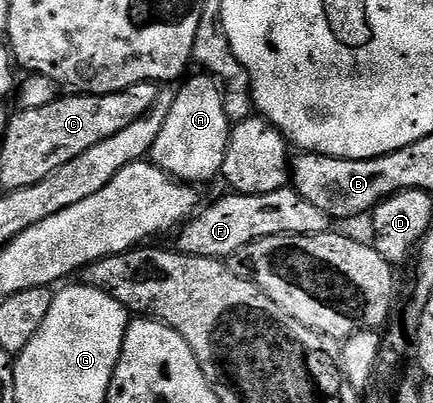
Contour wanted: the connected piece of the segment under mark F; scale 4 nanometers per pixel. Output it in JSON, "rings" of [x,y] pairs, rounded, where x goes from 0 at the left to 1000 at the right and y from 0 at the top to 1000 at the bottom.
{"rings":[[[677,462],[628,471],[628,481],[582,481],[580,486],[522,481],[515,496],[503,496],[497,506],[471,516],[409,568],[409,623],[436,635],[520,648],[564,610],[600,591],[727,586],[741,576],[764,573],[767,566],[762,536],[748,531],[748,521],[721,511],[721,501],[693,491],[693,481]]]}

